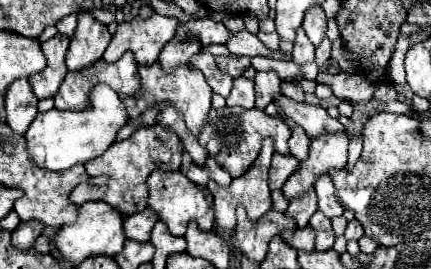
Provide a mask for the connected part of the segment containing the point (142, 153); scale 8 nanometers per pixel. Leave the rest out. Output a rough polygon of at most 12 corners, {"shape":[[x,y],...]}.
{"shape":[[141,127],[85,163],[109,177],[99,199],[123,215],[147,207],[147,177],[177,171],[183,147]]}

